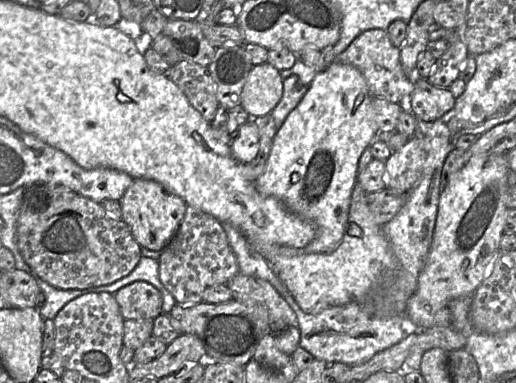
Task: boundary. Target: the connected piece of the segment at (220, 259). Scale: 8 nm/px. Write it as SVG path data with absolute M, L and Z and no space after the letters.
M193 206L187 207L177 233L161 251L158 263L160 281L181 305L203 302L206 288L227 284L240 272L223 224L214 216Z

